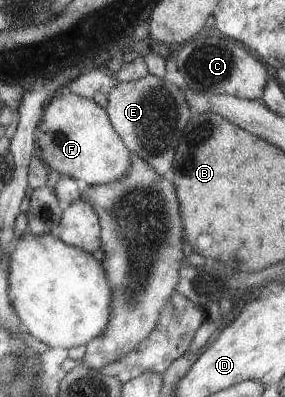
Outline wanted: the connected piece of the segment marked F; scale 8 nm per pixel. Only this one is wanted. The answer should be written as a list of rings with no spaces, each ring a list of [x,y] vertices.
[[[67,89],[47,105],[36,129],[36,142],[38,155],[51,170],[56,170],[61,177],[85,181],[89,186],[118,182],[130,169],[132,152],[113,127],[107,108]]]

